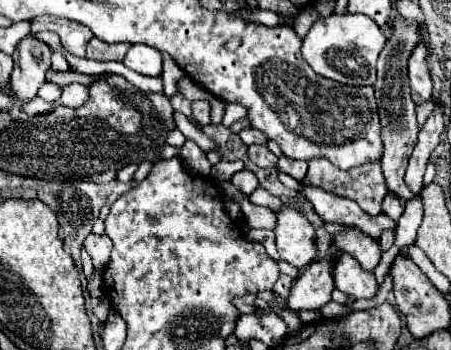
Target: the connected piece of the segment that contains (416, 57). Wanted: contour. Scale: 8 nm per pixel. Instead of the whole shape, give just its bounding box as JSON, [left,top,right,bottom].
[409,43,431,105]

